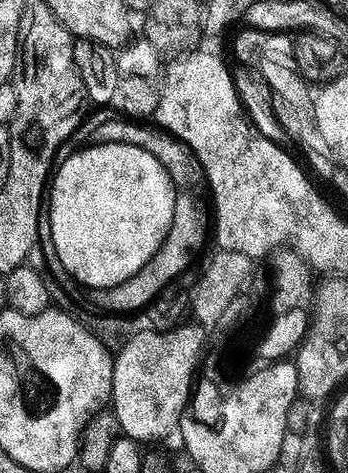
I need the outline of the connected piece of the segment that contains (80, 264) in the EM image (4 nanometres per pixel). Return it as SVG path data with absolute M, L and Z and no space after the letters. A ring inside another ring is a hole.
M110 142L87 147L59 161L46 207L61 269L93 290L126 282L154 258L174 220L178 188L162 162L138 146Z

